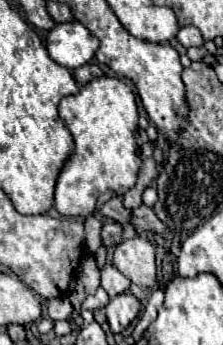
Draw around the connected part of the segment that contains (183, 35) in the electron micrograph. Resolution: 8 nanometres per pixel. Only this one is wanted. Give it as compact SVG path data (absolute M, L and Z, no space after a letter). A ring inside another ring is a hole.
M188 26L188 28L180 28L178 34L176 34L176 40L184 46L184 48L190 48L190 46L196 46L200 48L204 44L200 32L194 28L194 26Z

